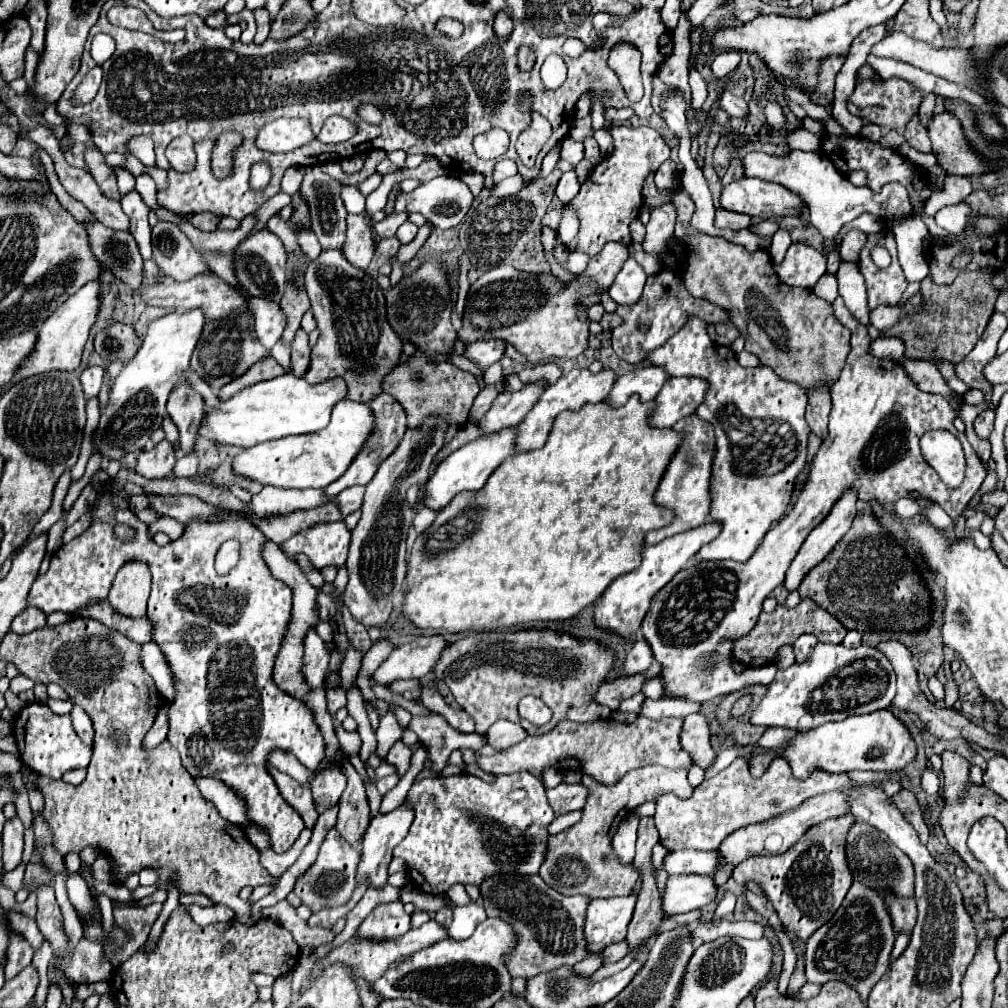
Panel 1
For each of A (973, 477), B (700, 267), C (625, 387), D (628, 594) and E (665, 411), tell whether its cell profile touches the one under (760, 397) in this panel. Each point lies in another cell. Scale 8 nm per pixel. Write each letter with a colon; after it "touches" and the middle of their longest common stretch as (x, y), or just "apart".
A: touches (735, 560)
B: touches (797, 385)
C: touches (659, 365)
D: touches (713, 538)
E: touches (697, 377)

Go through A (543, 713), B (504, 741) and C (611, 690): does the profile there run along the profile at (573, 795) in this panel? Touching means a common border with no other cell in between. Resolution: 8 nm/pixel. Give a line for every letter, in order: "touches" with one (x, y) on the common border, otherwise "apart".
A: apart
B: apart
C: apart

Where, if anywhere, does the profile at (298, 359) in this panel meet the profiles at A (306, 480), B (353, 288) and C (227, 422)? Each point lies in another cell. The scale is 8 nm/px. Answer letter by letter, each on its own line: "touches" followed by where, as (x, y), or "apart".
A: apart
B: touches (308, 362)
C: touches (294, 373)

